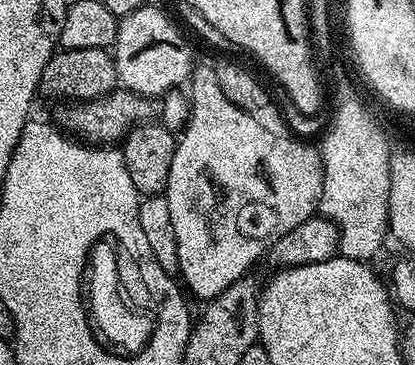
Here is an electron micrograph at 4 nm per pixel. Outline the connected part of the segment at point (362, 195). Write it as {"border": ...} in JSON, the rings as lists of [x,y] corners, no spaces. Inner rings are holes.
{"border":[[[341,102],[330,126],[323,132],[324,144],[318,150],[324,166],[324,192],[318,204],[323,218],[340,230],[339,254],[345,259],[372,261],[384,238],[389,238],[390,161],[392,147],[384,146],[380,131],[369,122],[360,107]]]}

